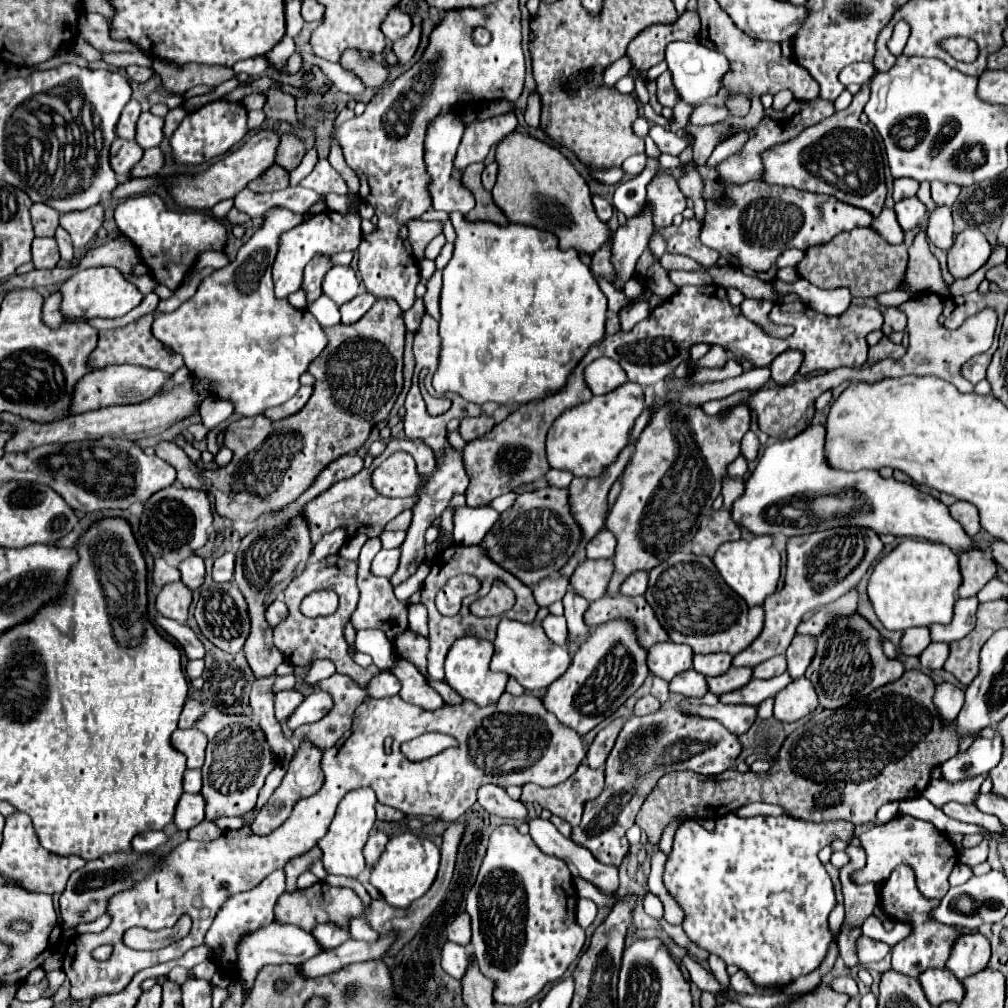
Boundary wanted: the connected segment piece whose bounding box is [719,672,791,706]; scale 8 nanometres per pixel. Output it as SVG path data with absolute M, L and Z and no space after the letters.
M781 674L781 676L775 676L771 680L749 680L747 686L739 688L739 690L733 690L733 692L725 692L719 696L719 702L721 704L761 704L765 698L769 696L775 696L779 690L783 690L783 686L787 686L791 682L791 676Z

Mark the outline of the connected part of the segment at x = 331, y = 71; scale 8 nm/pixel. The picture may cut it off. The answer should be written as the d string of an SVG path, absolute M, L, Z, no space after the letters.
M307 54L307 58L303 58L309 66L319 66L323 68L323 74L337 86L337 90L341 90L343 94L349 94L353 98L359 98L365 90L365 86L361 84L361 80L353 74L353 72L347 72L343 70L339 64L333 64L333 62L327 62L323 58L317 58L313 54Z

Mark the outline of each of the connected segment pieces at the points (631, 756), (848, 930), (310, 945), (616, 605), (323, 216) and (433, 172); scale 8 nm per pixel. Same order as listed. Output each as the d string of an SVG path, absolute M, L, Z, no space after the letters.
M679 708L657 710L647 716L631 716L617 736L617 742L605 762L605 788L599 798L585 804L583 820L571 828L571 840L609 866L621 866L629 852L625 832L635 824L643 800L651 794L659 778L675 770L691 770L703 776L717 776L733 768L743 744L737 734L723 728L713 718L685 714Z
M847 846L845 850L851 856L851 862L841 868L841 884L845 896L845 922L839 932L839 956L843 958L847 968L857 966L855 940L861 936L861 924L867 916L873 914L875 908L875 884L855 884L851 874L865 866L865 852L859 846Z
M269 924L257 932L251 932L247 936L243 936L241 944L239 944L239 976L237 982L243 986L243 992L247 994L247 988L251 988L251 980L255 980L255 972L259 972L259 968L263 968L263 964L303 964L309 958L321 954L323 948L321 944L315 940L313 934L293 926L293 924Z
M617 594L613 598L603 596L601 600L591 602L587 616L585 616L587 624L591 624L591 626L599 626L613 618L633 620L633 624L637 626L639 642L645 648L651 648L657 642L669 640L667 632L663 630L663 626L655 618L655 612L649 608L649 604L643 596L633 596L633 598L623 596L623 594Z
M325 210L321 214L309 216L303 224L291 228L291 232L283 234L275 264L273 264L273 282L275 282L275 296L287 298L289 294L297 292L303 282L303 268L311 262L315 254L337 254L345 250L357 250L361 242L361 218L357 214L339 214Z
M439 114L431 120L431 124L427 126L427 134L425 134L425 166L427 166L427 174L431 178L431 182L429 182L429 196L433 202L431 206L435 210L443 210L447 214L453 210L467 214L475 206L475 198L473 198L471 190L465 188L461 180L453 180L451 172L449 172L449 170L453 170L453 160L455 160L455 152L459 146L459 138L463 136L463 130L465 130L465 126L463 126L459 114Z

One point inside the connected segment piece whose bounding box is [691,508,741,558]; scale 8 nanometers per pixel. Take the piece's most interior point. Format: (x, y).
(719, 528)

